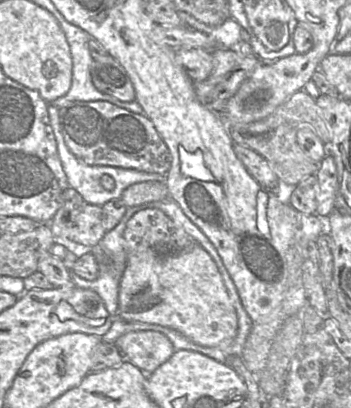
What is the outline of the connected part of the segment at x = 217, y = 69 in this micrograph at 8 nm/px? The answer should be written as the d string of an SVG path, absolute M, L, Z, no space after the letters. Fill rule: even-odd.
M217 48L212 57L211 74L204 81L194 82L194 88L197 99L204 107L222 112L227 101L263 61L254 54L244 56L226 48Z

